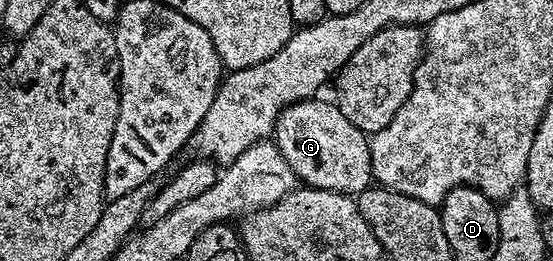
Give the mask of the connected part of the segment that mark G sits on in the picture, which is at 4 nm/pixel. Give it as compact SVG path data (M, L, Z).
M310 99L279 115L275 144L302 186L358 195L374 184L369 137L339 111L332 100Z

